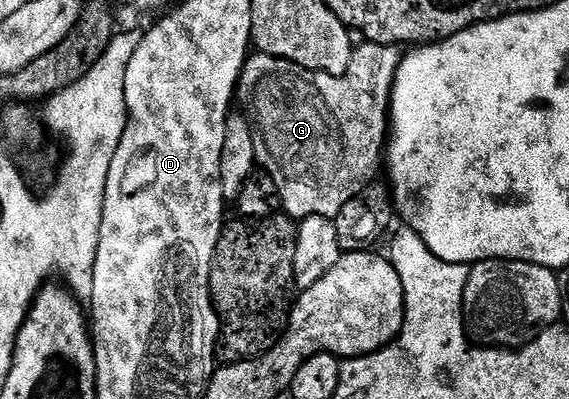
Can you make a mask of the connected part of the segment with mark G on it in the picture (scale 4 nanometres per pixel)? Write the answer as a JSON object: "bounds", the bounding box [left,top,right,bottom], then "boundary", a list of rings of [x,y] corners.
{"bounds":[236,41,402,219],"boundary":[[[366,41],[355,48],[346,76],[333,77],[267,53],[254,51],[247,56],[246,66],[238,77],[236,101],[247,109],[245,112],[256,126],[261,141],[256,161],[264,172],[272,175],[280,191],[285,216],[332,219],[348,199],[360,195],[360,191],[377,178],[374,176],[383,168],[388,144],[390,91],[394,87],[394,72],[402,58],[399,46]]]}

